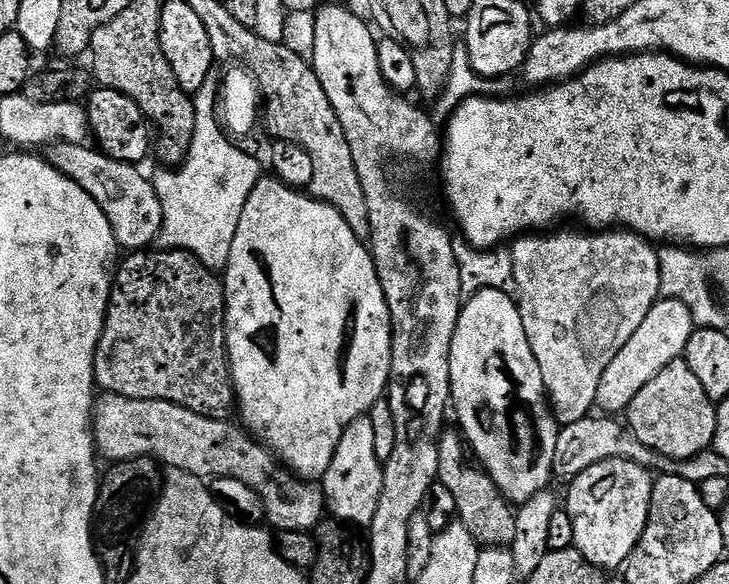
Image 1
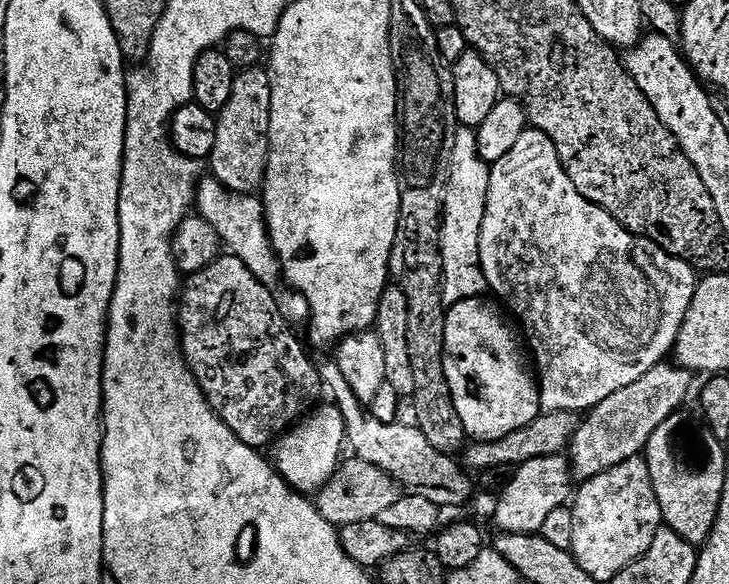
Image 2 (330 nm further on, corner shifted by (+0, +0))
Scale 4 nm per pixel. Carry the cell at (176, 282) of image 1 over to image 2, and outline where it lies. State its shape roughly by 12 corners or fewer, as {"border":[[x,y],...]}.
{"border":[[236,256],[178,300],[188,369],[220,421],[267,449],[325,390]]}

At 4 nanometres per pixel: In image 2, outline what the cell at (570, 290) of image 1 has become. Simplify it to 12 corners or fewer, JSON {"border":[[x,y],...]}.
{"border":[[529,127],[480,265],[544,412],[665,363],[697,269],[591,204]]}

